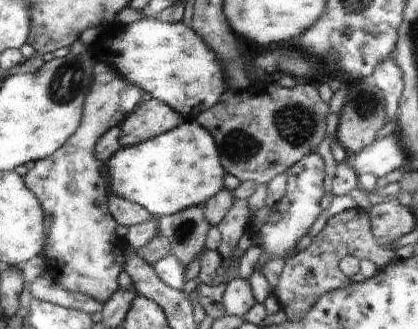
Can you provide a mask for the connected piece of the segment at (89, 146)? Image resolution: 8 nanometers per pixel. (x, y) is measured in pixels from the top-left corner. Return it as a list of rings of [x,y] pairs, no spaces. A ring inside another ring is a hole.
[[[96,61],[93,66],[93,82],[89,94],[85,96],[77,130],[51,156],[37,160],[35,166],[24,176],[25,186],[40,200],[45,214],[50,215],[53,220],[44,246],[47,264],[59,273],[57,278],[67,292],[89,295],[103,303],[120,288],[117,278],[125,266],[125,256],[121,248],[122,241],[115,234],[118,223],[108,209],[108,175],[103,170],[107,164],[97,160],[95,147],[105,132],[120,125],[121,121],[137,108],[142,102],[143,93],[144,90],[129,82],[117,68]]]

